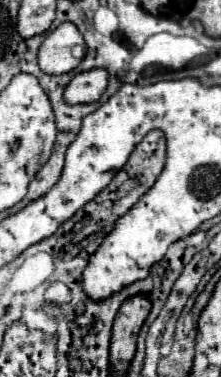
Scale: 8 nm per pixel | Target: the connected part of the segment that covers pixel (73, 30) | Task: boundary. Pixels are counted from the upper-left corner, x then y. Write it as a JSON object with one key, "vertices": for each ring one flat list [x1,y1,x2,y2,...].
{"vertices":[[61,23,39,47,39,67,49,75,73,71,85,55,85,39,73,23]]}

